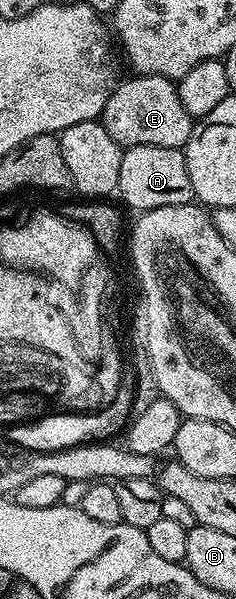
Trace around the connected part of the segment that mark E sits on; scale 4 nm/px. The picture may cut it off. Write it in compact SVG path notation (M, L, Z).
M136 74L135 79L124 78L115 92L105 101L101 122L109 137L126 149L137 145L186 148L193 120L181 105L178 86L172 80L156 75Z

